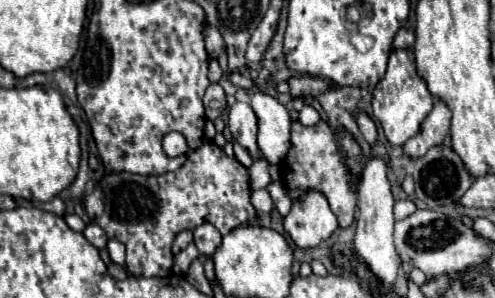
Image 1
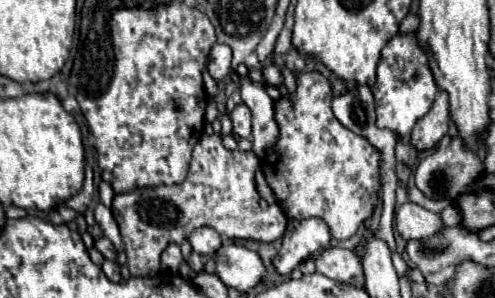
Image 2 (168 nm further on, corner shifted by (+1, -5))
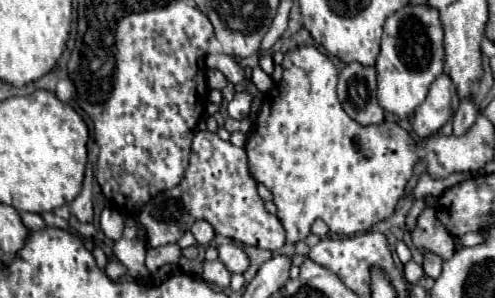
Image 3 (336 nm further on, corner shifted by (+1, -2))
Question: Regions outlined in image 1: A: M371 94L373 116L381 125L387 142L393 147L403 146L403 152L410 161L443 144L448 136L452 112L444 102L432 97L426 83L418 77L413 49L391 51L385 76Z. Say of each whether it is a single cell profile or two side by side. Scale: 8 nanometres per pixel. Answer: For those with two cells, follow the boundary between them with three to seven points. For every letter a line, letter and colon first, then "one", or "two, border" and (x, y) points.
A: two, border (435, 99), (417, 132), (403, 145)

